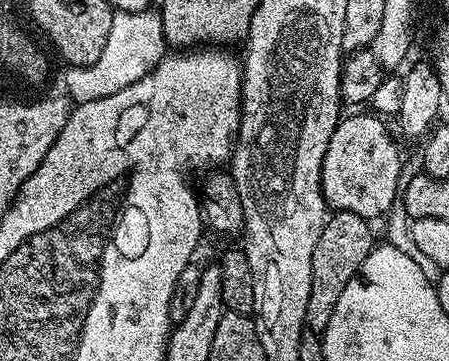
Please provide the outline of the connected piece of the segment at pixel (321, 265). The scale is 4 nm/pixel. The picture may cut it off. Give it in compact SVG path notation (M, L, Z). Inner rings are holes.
M333 211L326 218L323 233L319 233L319 245L315 245L315 257L311 257L311 297L307 297L307 317L305 326L310 330L323 333L335 313L335 301L347 289L347 281L361 270L367 253L375 246L370 220L355 213Z

